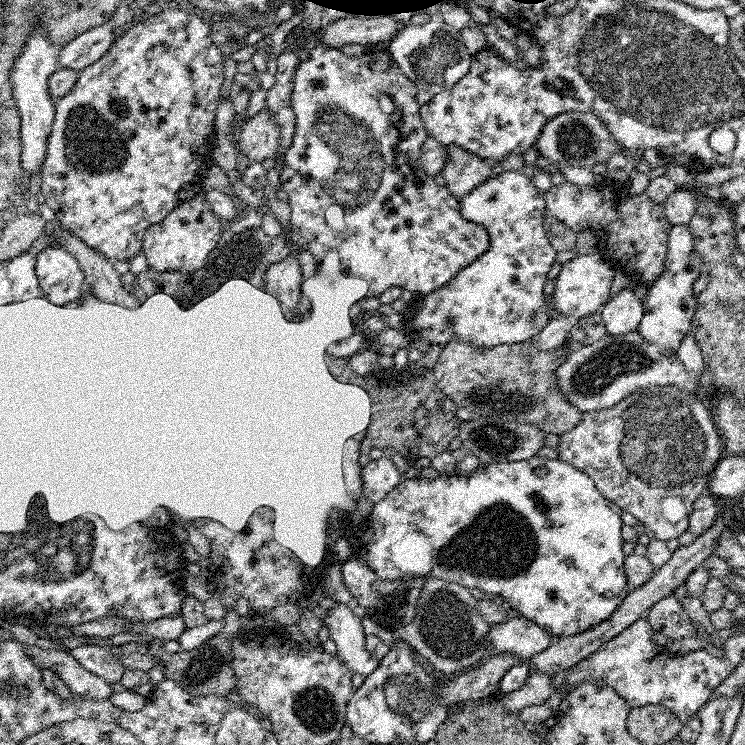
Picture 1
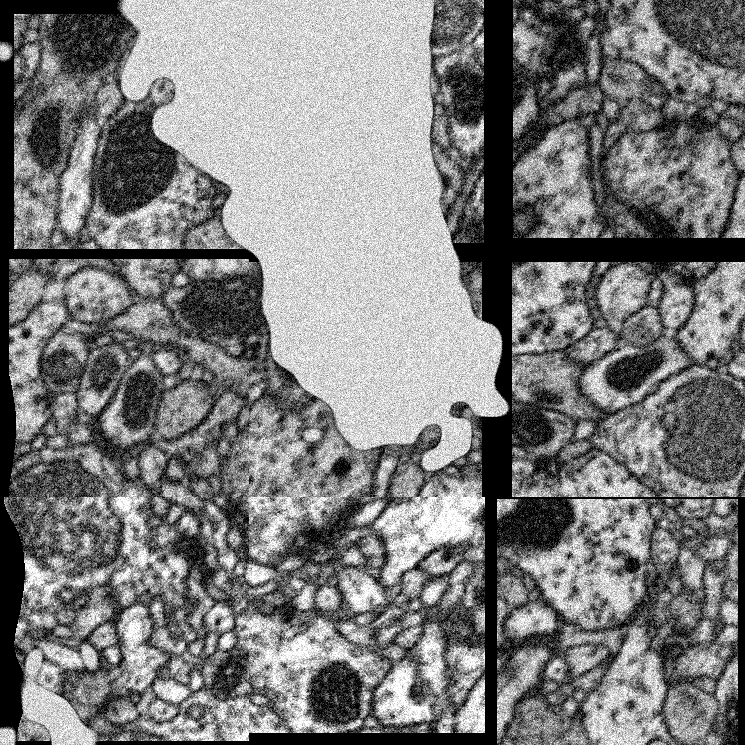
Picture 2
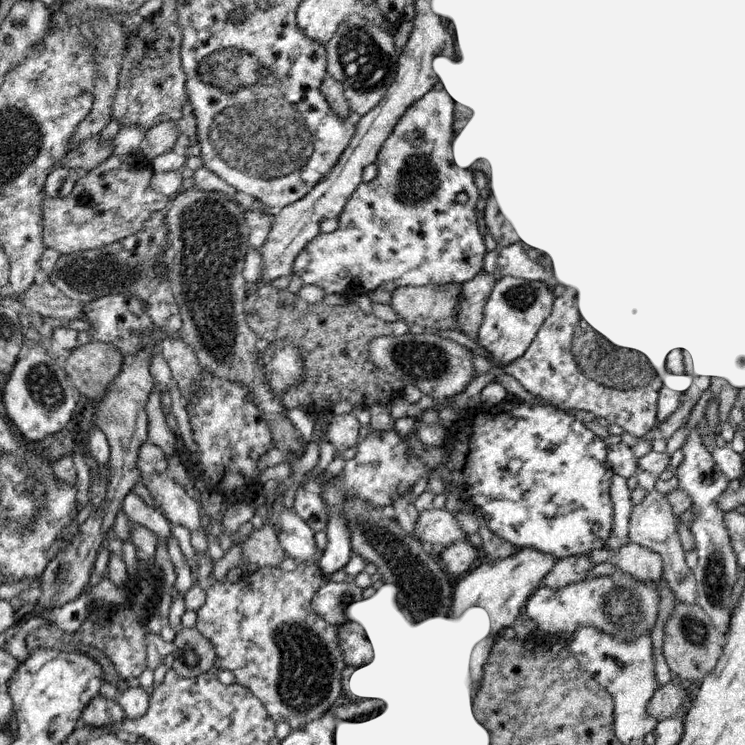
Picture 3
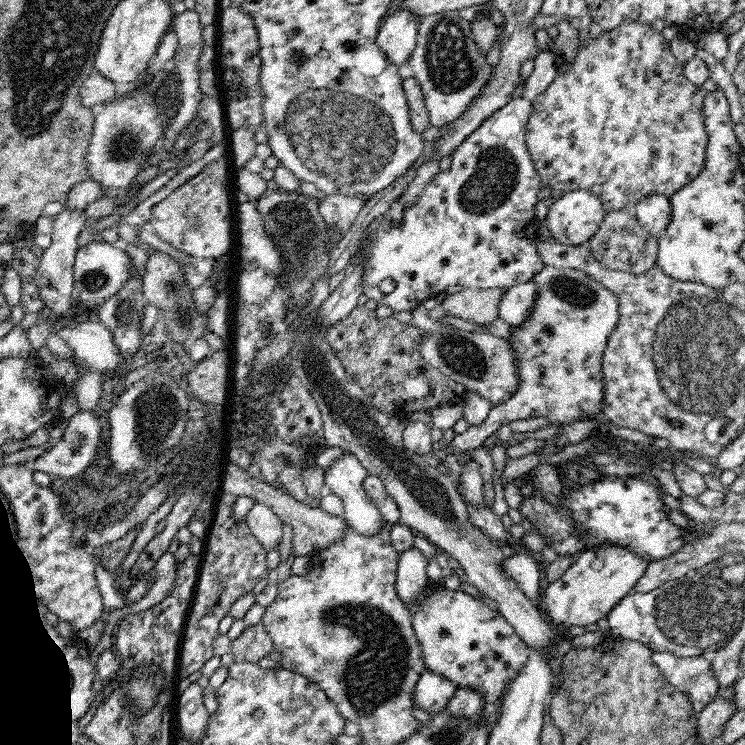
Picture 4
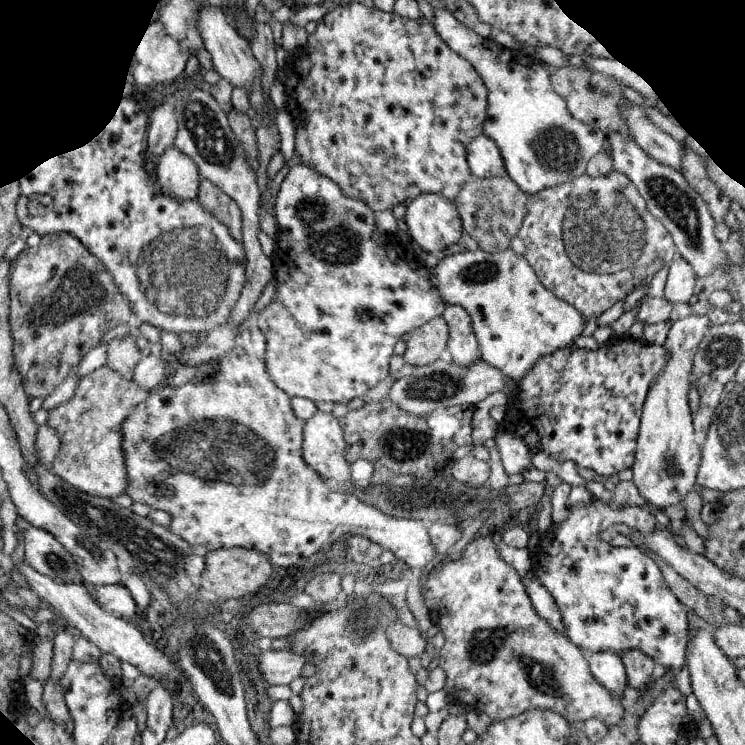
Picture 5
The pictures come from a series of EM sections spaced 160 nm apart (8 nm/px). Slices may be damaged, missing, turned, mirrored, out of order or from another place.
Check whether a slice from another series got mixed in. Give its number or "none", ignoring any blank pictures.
none

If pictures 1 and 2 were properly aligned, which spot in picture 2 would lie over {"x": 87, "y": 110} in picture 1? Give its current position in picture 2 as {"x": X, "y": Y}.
{"x": 128, "y": 121}

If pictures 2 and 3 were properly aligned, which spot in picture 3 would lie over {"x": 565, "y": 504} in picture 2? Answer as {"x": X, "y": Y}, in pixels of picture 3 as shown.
{"x": 508, "y": 441}

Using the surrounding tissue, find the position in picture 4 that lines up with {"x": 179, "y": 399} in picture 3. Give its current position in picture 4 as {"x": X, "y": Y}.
{"x": 265, "y": 404}

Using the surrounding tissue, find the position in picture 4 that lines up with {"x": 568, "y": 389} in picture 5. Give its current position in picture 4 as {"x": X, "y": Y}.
{"x": 556, "y": 457}

